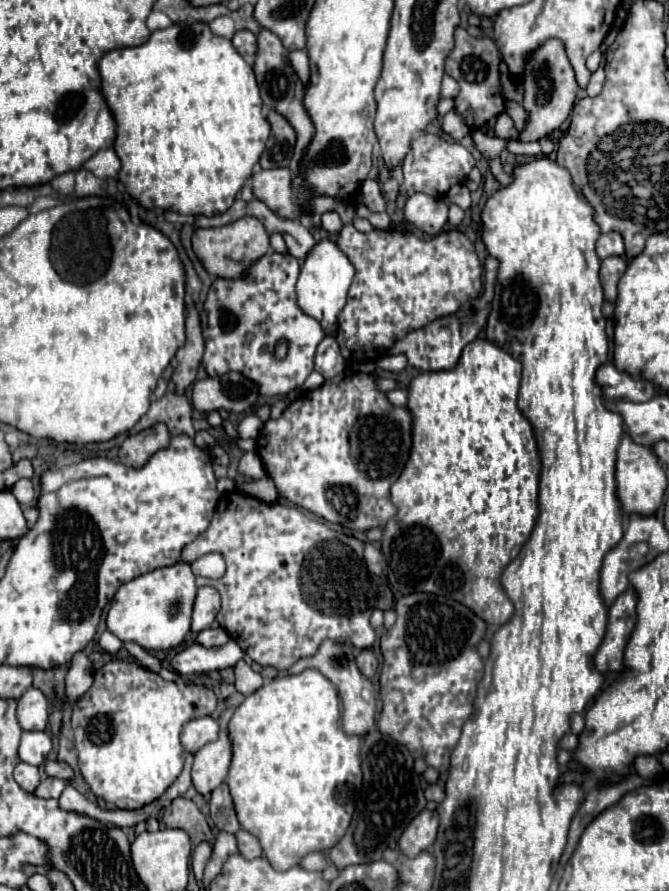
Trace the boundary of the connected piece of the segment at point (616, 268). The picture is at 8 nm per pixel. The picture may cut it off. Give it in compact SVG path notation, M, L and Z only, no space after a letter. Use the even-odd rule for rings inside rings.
M609 256L609 258L601 260L599 278L601 278L601 284L603 284L605 298L609 302L615 302L615 298L617 298L617 282L619 282L621 274L625 272L625 268L627 268L627 262L621 256Z

